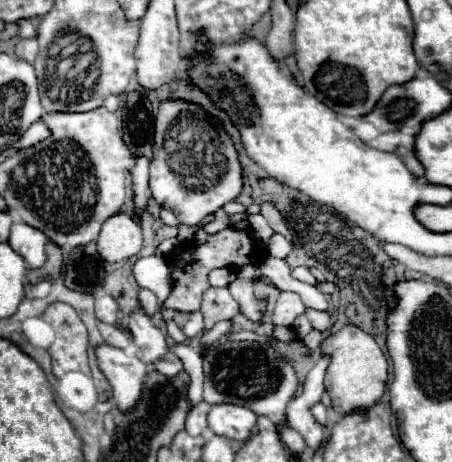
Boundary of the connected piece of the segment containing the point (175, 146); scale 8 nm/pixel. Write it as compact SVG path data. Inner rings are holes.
M166 98L154 122L154 156L150 162L152 198L168 208L180 224L198 226L208 214L236 200L242 192L242 164L224 128L200 104Z

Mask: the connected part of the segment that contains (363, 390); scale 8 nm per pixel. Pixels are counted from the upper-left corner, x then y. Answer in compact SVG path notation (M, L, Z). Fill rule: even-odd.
M344 326L340 332L328 336L322 342L322 352L332 356L324 386L332 396L332 408L336 412L348 414L356 408L370 408L380 400L384 394L384 384L388 380L388 362L370 334L362 332L356 326Z

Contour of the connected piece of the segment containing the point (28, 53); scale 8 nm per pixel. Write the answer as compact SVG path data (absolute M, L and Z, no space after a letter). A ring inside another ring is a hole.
M20 38L16 44L16 56L28 62L34 62L38 54L38 40L36 38Z

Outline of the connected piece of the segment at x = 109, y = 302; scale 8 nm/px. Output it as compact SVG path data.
M112 296L96 298L96 318L106 324L116 324L118 320L118 302Z

